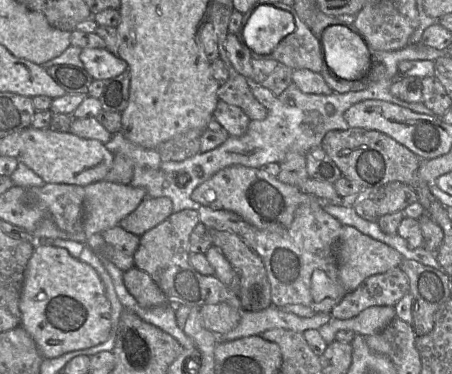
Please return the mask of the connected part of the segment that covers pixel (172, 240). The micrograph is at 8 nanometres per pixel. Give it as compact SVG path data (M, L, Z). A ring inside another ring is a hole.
M184 209L173 212L163 222L140 236L139 246L133 254L134 266L151 276L167 296L170 304L179 302L190 307L202 307L207 304L226 303L240 311L242 315L242 305L237 294L216 275L200 274L189 261L190 234L199 222L196 210Z

